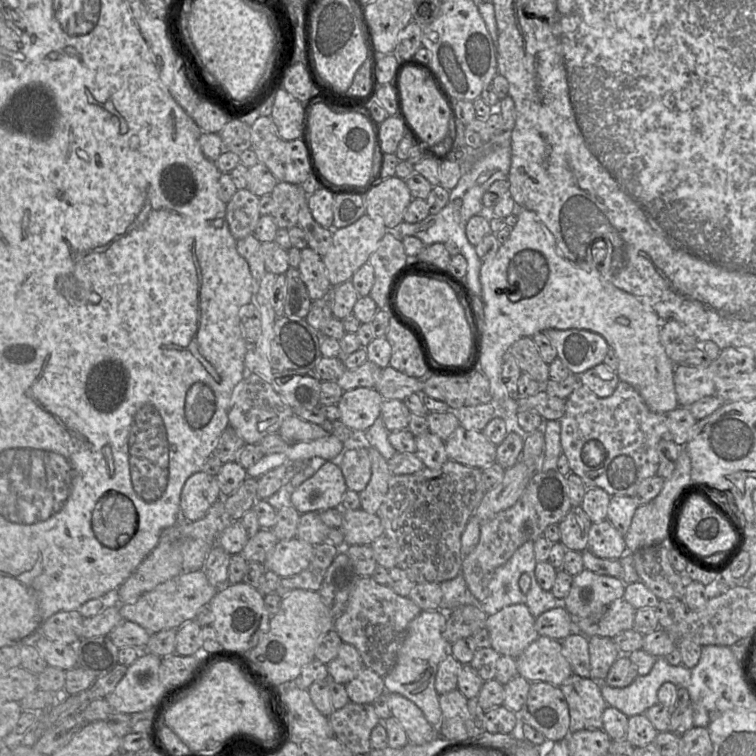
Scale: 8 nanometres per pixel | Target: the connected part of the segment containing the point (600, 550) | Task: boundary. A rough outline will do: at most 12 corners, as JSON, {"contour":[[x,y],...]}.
{"contour":[[608,520],[591,525],[587,550],[617,560],[624,536]]}

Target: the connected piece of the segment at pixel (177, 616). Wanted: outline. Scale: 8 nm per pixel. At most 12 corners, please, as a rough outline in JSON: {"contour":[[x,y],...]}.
{"contour":[[182,572],[119,604],[123,621],[149,634],[177,630],[218,587]]}

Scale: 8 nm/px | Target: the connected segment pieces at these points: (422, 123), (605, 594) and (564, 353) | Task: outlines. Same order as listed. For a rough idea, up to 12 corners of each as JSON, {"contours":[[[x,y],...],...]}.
{"contours":[[[406,67],[400,77],[405,116],[432,146],[454,114],[431,77]],[[584,569],[561,604],[586,617],[617,599],[620,578]],[[544,331],[574,375],[603,363],[610,350],[597,333]]]}

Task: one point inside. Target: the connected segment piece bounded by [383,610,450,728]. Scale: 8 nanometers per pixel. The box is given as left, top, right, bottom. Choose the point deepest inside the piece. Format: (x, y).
(413, 675)

